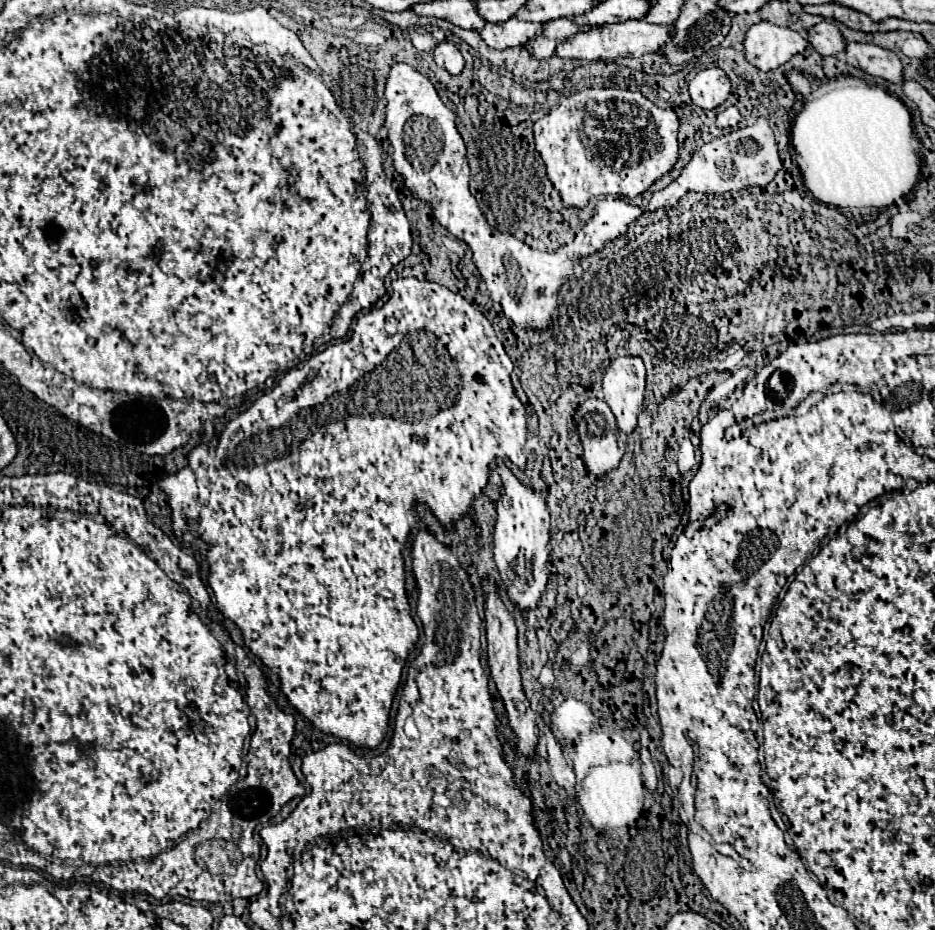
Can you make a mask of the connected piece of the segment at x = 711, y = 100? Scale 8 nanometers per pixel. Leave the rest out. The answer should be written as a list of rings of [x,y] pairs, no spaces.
[[[710,67],[700,71],[692,81],[690,81],[690,97],[692,101],[702,107],[702,109],[716,109],[722,105],[728,95],[730,95],[730,79],[726,73],[718,67]]]

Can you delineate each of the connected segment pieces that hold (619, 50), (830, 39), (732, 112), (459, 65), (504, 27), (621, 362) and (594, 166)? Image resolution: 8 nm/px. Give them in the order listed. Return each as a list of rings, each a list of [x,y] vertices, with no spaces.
[[[622,21],[622,23],[606,23],[600,27],[592,27],[588,31],[574,33],[574,37],[568,37],[566,41],[558,43],[554,49],[554,57],[570,57],[570,59],[602,59],[610,61],[616,57],[640,57],[646,53],[658,53],[660,47],[672,37],[670,29],[666,25],[652,25],[646,21]]]
[[[822,21],[806,31],[806,39],[820,55],[838,55],[844,51],[844,37],[840,35],[838,27],[828,21]]]
[[[730,106],[723,112],[719,113],[716,118],[716,125],[719,128],[738,128],[742,116],[735,106]]]
[[[442,41],[434,49],[434,61],[438,67],[446,69],[450,75],[460,75],[464,69],[464,57],[462,53],[448,41]]]
[[[500,21],[500,23],[486,23],[478,35],[488,47],[494,49],[508,49],[508,47],[518,47],[524,45],[530,37],[538,35],[542,29],[542,23],[530,23],[530,21]]]
[[[618,357],[604,373],[604,401],[610,405],[616,425],[630,435],[644,401],[646,369],[640,357]]]
[[[584,89],[564,99],[532,127],[546,175],[566,207],[584,209],[592,197],[638,197],[678,161],[678,115],[648,101],[640,91]]]

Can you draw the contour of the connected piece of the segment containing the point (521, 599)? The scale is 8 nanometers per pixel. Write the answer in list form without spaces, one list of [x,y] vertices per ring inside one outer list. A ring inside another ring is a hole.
[[[498,465],[496,471],[502,477],[502,495],[496,503],[496,527],[494,527],[494,563],[498,567],[502,585],[510,601],[520,611],[534,611],[546,589],[546,561],[550,541],[550,515],[546,511],[544,493],[522,485],[506,465]]]

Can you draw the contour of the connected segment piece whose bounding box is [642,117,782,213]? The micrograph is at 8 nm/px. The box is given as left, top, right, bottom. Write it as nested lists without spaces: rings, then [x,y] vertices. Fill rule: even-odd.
[[[760,117],[750,127],[738,129],[738,131],[734,131],[730,135],[724,135],[720,139],[714,139],[714,141],[702,145],[692,155],[692,161],[684,167],[680,177],[676,181],[672,181],[666,189],[654,193],[652,199],[646,205],[646,209],[642,209],[642,213],[656,211],[656,209],[674,209],[674,207],[678,207],[680,199],[688,191],[718,195],[718,193],[738,191],[742,187],[754,187],[754,185],[764,187],[774,179],[774,175],[780,169],[782,169],[782,161],[778,157],[778,149],[776,149],[772,129],[770,129],[768,121],[764,117]]]

